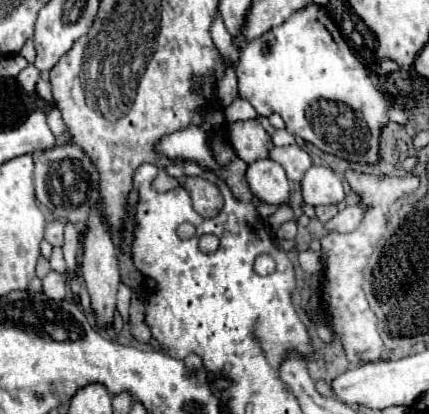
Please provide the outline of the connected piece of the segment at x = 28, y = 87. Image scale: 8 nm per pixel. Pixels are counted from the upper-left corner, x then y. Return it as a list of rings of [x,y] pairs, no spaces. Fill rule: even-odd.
[[[27,65],[19,75],[17,75],[17,81],[23,85],[23,89],[27,91],[27,93],[31,93],[31,95],[37,95],[35,93],[35,85],[37,85],[37,81],[41,79],[41,73],[33,67],[33,65]]]

